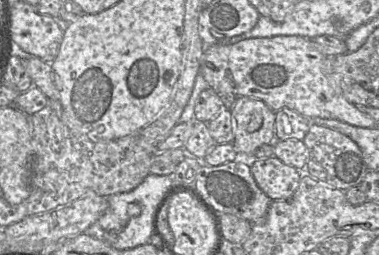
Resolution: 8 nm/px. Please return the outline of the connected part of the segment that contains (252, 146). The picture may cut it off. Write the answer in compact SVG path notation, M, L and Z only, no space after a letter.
M236 96L230 109L233 120L233 146L239 155L253 155L262 145L275 138L275 112L263 101Z

